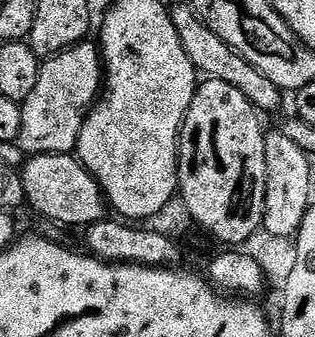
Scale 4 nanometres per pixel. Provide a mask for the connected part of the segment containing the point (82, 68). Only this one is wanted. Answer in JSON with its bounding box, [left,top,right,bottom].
[19,41,103,156]

